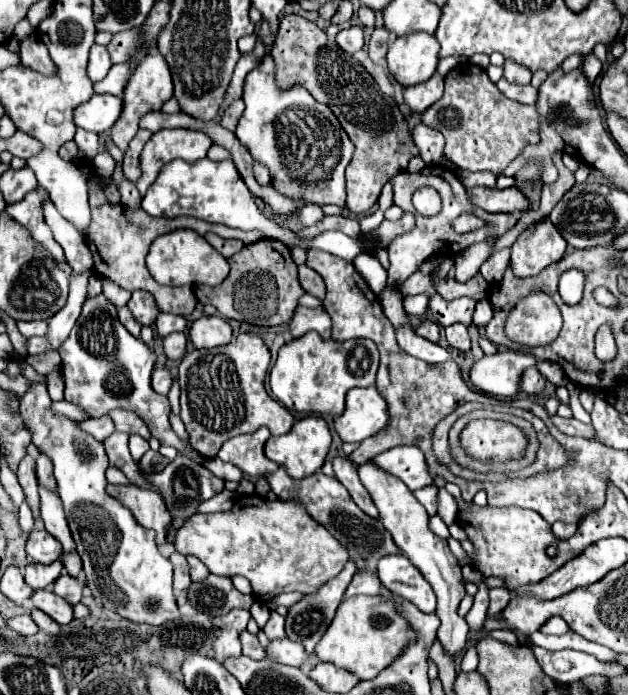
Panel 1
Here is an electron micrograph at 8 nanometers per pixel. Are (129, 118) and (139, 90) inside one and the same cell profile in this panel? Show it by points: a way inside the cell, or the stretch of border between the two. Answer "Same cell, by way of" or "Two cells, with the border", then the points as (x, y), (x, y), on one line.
Same cell, by way of (134, 104)

